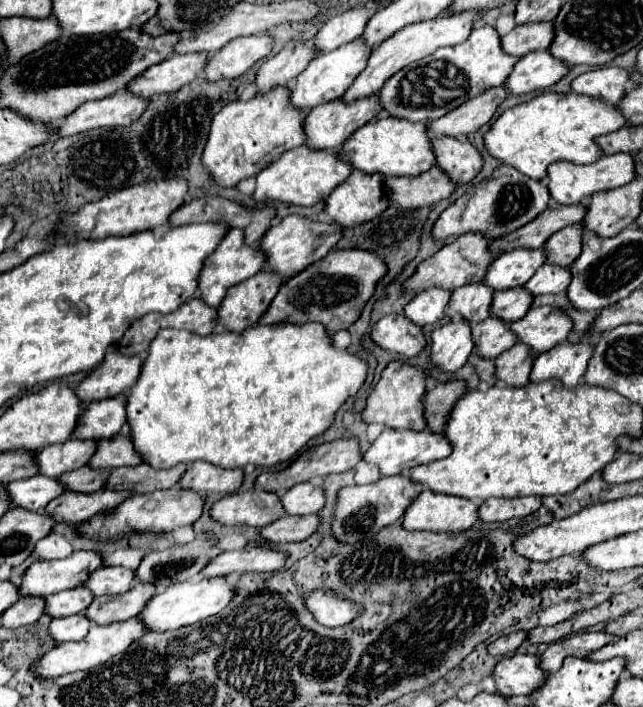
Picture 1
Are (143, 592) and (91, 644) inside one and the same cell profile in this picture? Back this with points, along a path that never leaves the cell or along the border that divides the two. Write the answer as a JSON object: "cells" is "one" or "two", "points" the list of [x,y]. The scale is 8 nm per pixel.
{"cells":"two","points":[[92,623],[101,626],[108,626],[109,624],[116,624],[117,622],[124,622],[125,620],[130,620],[137,617]]}

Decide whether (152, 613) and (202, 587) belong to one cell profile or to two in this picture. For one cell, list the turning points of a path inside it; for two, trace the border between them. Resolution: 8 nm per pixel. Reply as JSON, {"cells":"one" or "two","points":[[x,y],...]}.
{"cells":"one","points":[[177,609]]}

